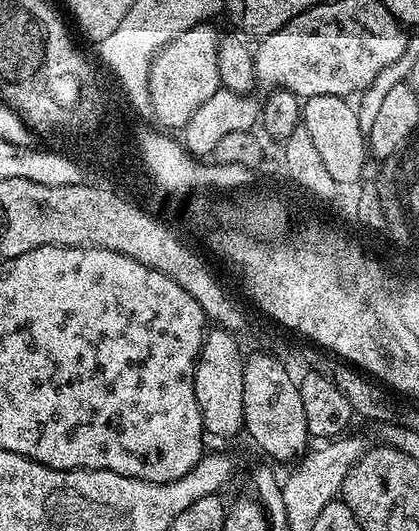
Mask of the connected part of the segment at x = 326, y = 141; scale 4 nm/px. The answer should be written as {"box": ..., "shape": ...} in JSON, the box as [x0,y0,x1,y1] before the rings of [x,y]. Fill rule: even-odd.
{"box":[302,96,370,186],"shape":[[[310,96],[302,104],[302,124],[337,186],[355,185],[365,175],[364,159],[370,156],[365,125],[360,125],[359,114],[348,104],[342,96]]]}

